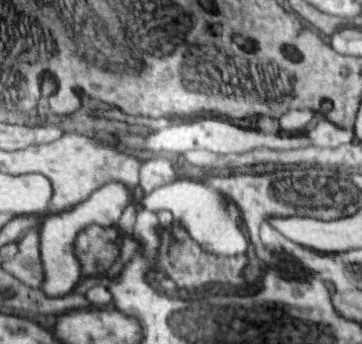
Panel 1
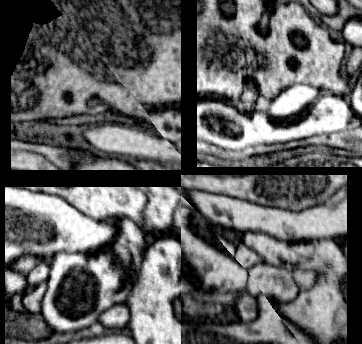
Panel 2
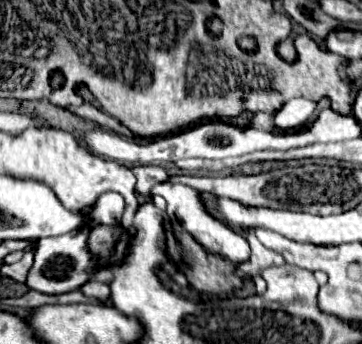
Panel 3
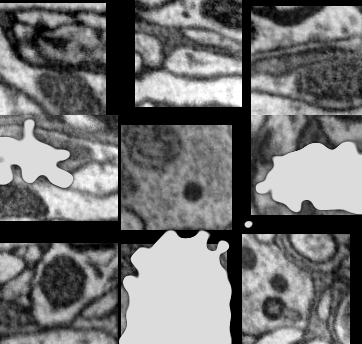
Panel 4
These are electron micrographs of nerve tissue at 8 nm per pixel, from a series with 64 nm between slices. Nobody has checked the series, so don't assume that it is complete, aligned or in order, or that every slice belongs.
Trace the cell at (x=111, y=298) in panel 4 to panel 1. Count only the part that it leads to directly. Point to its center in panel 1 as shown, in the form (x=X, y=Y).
(x=100, y=297)

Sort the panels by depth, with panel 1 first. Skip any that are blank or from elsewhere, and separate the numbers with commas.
1, 3, 2, 4

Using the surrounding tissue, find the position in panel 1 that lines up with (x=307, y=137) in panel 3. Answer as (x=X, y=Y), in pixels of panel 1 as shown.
(x=305, y=142)

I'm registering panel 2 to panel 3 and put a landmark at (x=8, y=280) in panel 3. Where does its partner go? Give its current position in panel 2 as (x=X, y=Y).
(x=26, y=315)

